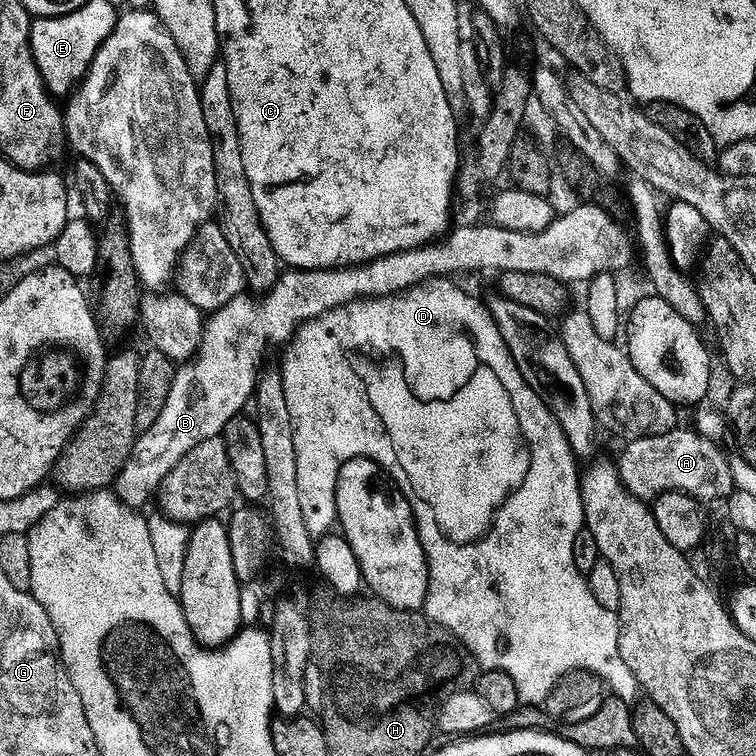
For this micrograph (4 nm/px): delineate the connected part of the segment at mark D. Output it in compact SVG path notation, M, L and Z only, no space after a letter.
M448 278L432 279L406 292L368 299L368 316L372 316L372 324L376 324L376 328L372 328L372 332L376 332L376 352L390 354L392 350L398 350L404 356L412 354L416 360L414 366L418 388L460 388L470 380L474 366L480 364L480 360L472 360L472 348L476 348L476 332L480 332L480 311L485 305L474 297L467 296L452 282Z

